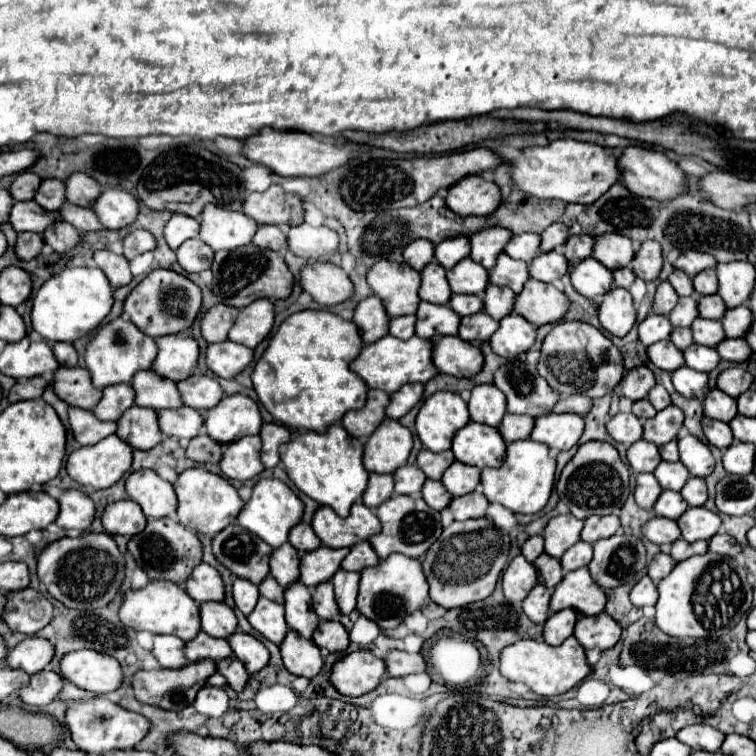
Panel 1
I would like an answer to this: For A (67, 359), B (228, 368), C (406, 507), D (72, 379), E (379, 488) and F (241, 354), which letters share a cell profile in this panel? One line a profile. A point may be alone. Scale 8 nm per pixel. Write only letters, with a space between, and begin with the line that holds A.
A
B F
C
D
E

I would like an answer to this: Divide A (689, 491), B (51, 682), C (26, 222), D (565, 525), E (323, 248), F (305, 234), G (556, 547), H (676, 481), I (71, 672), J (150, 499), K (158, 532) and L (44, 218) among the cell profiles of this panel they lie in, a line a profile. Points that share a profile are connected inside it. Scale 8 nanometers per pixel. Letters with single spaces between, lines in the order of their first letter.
A
B
C L
D G
E F
H
I
J
K

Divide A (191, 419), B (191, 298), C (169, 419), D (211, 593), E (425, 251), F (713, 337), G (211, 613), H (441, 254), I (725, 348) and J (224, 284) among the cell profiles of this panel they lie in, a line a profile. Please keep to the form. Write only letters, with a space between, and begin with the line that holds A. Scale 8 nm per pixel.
A C
B
D
E
F
G
H
I
J

